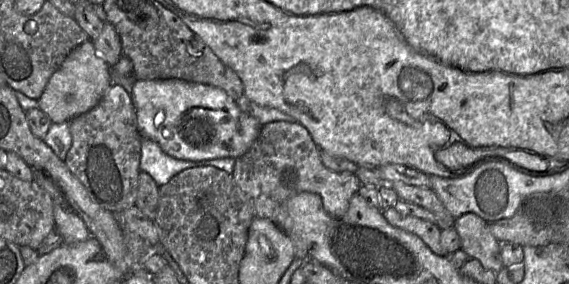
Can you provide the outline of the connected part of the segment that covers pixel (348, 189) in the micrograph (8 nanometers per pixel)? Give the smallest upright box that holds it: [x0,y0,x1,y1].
[232,121,361,260]

